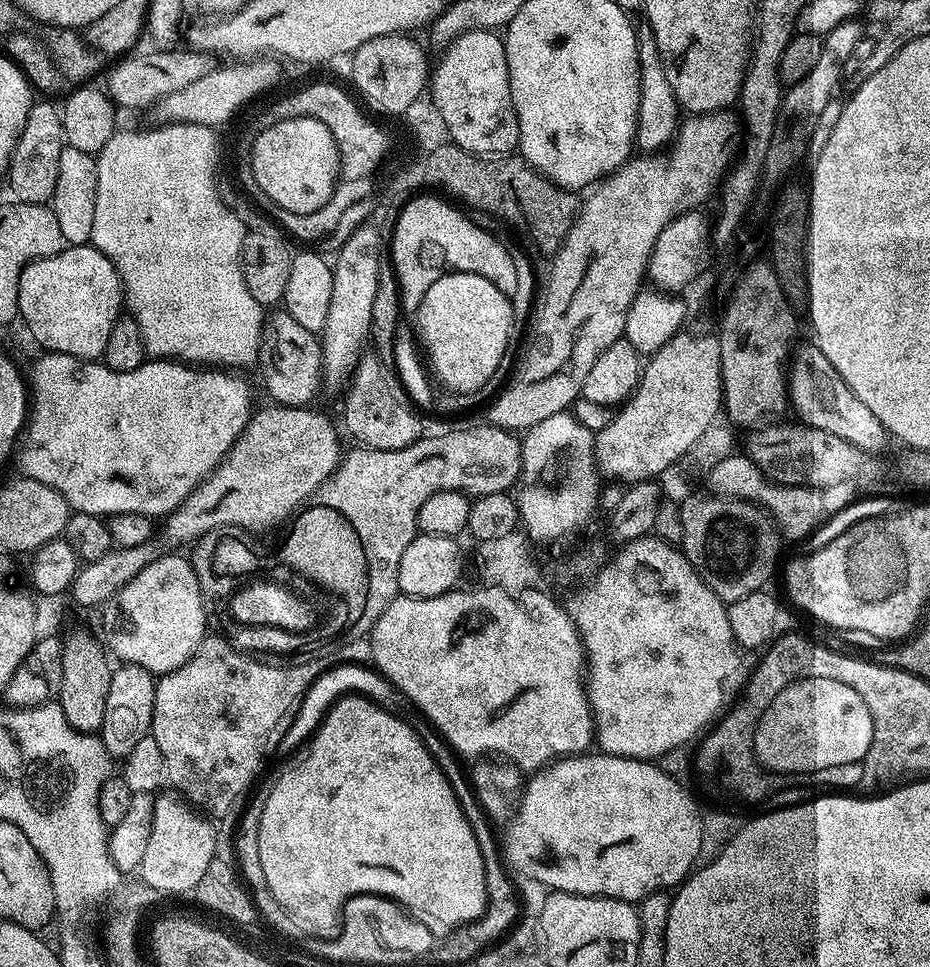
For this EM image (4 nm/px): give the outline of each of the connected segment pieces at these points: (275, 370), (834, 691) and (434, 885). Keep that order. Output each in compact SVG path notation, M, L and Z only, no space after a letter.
M269 311L264 317L264 329L260 335L258 372L264 375L264 384L277 405L286 408L311 405L316 386L318 388L322 382L322 357L317 333L294 322L289 312Z
M806 678L795 680L776 695L774 702L758 717L752 750L761 769L772 774L803 774L821 772L826 766L846 766L846 762L861 762L874 736L874 724L862 694L850 690L834 678Z
M346 695L332 705L319 728L307 741L308 753L293 768L286 769L274 780L272 793L270 798L266 798L266 806L262 810L262 826L258 826L258 854L262 858L262 870L266 873L268 896L274 898L277 905L289 904L292 912L300 912L302 919L309 920L311 924L330 923L336 911L342 909L348 899L366 894L395 900L401 907L415 910L424 918L440 916L441 922L447 926L468 924L483 915L487 906L486 870L474 830L466 820L446 775L420 740L417 729L406 721L361 695Z

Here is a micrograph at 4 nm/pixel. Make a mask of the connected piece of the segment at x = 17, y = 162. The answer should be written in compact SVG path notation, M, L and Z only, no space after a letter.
M33 103L26 118L26 126L14 146L12 161L8 164L6 175L8 184L17 201L22 204L48 204L54 194L54 182L58 182L58 158L66 147L64 127L60 112L52 104Z

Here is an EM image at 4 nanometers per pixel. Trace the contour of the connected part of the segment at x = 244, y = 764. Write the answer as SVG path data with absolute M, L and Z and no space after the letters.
M205 635L200 649L181 668L161 675L156 680L150 735L162 749L162 758L166 758L167 783L173 784L177 788L175 791L201 813L212 818L226 815L235 806L236 799L257 783L256 775L263 770L264 763L277 755L277 748L290 730L311 684L336 665L351 661L356 650L357 645L350 644L340 651L280 668L274 662L240 655L235 647L231 648L220 636Z

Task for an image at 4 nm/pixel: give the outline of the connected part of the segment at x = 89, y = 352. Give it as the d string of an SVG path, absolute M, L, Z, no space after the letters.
M88 244L68 246L56 256L24 267L18 306L24 309L41 349L96 362L103 357L110 330L114 330L114 322L122 315L120 279L110 258L97 248Z

